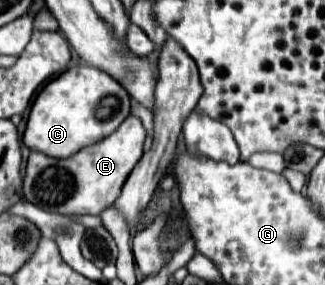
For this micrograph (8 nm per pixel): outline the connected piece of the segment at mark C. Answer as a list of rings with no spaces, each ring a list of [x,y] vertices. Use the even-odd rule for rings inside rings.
[[[90,65],[70,67],[38,93],[24,131],[24,145],[50,157],[70,157],[114,133],[130,115],[130,105],[126,89],[104,71]]]

